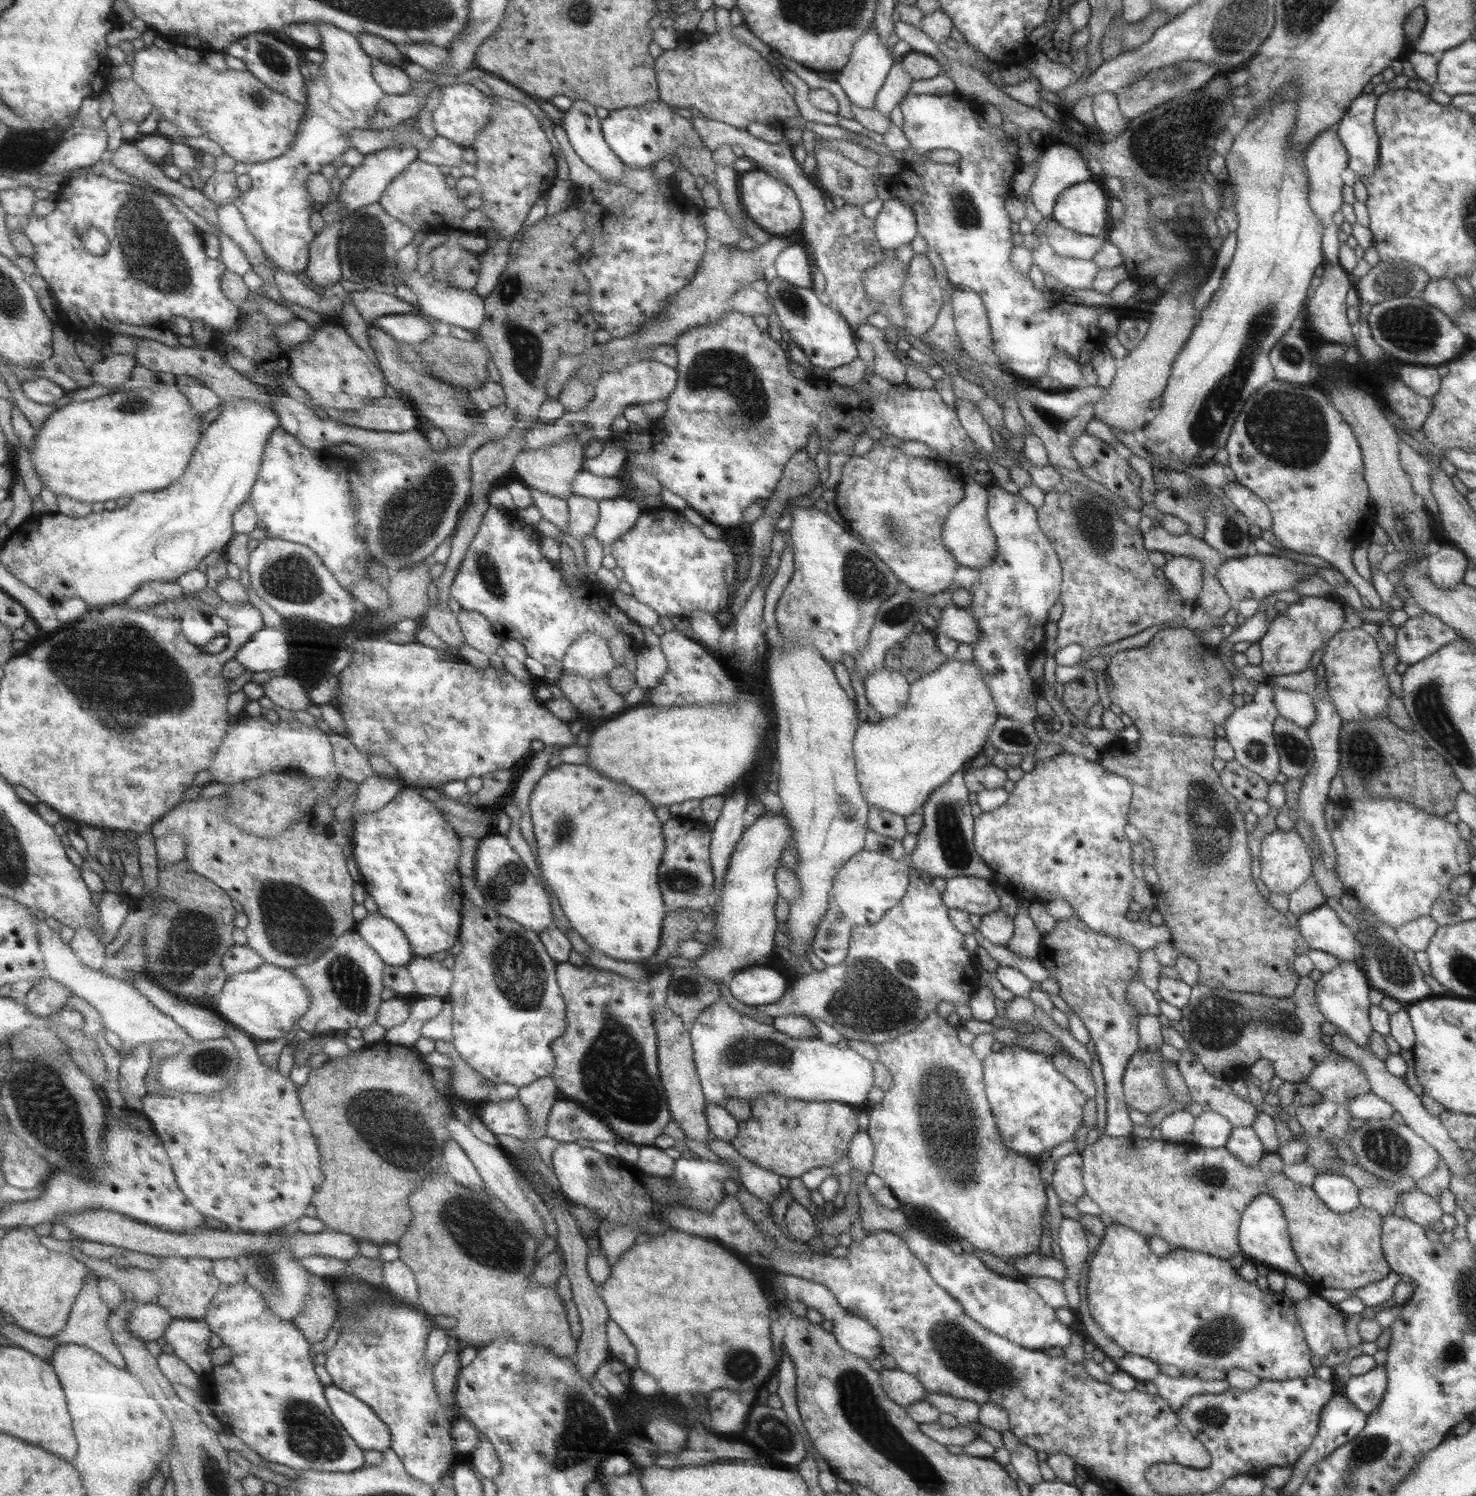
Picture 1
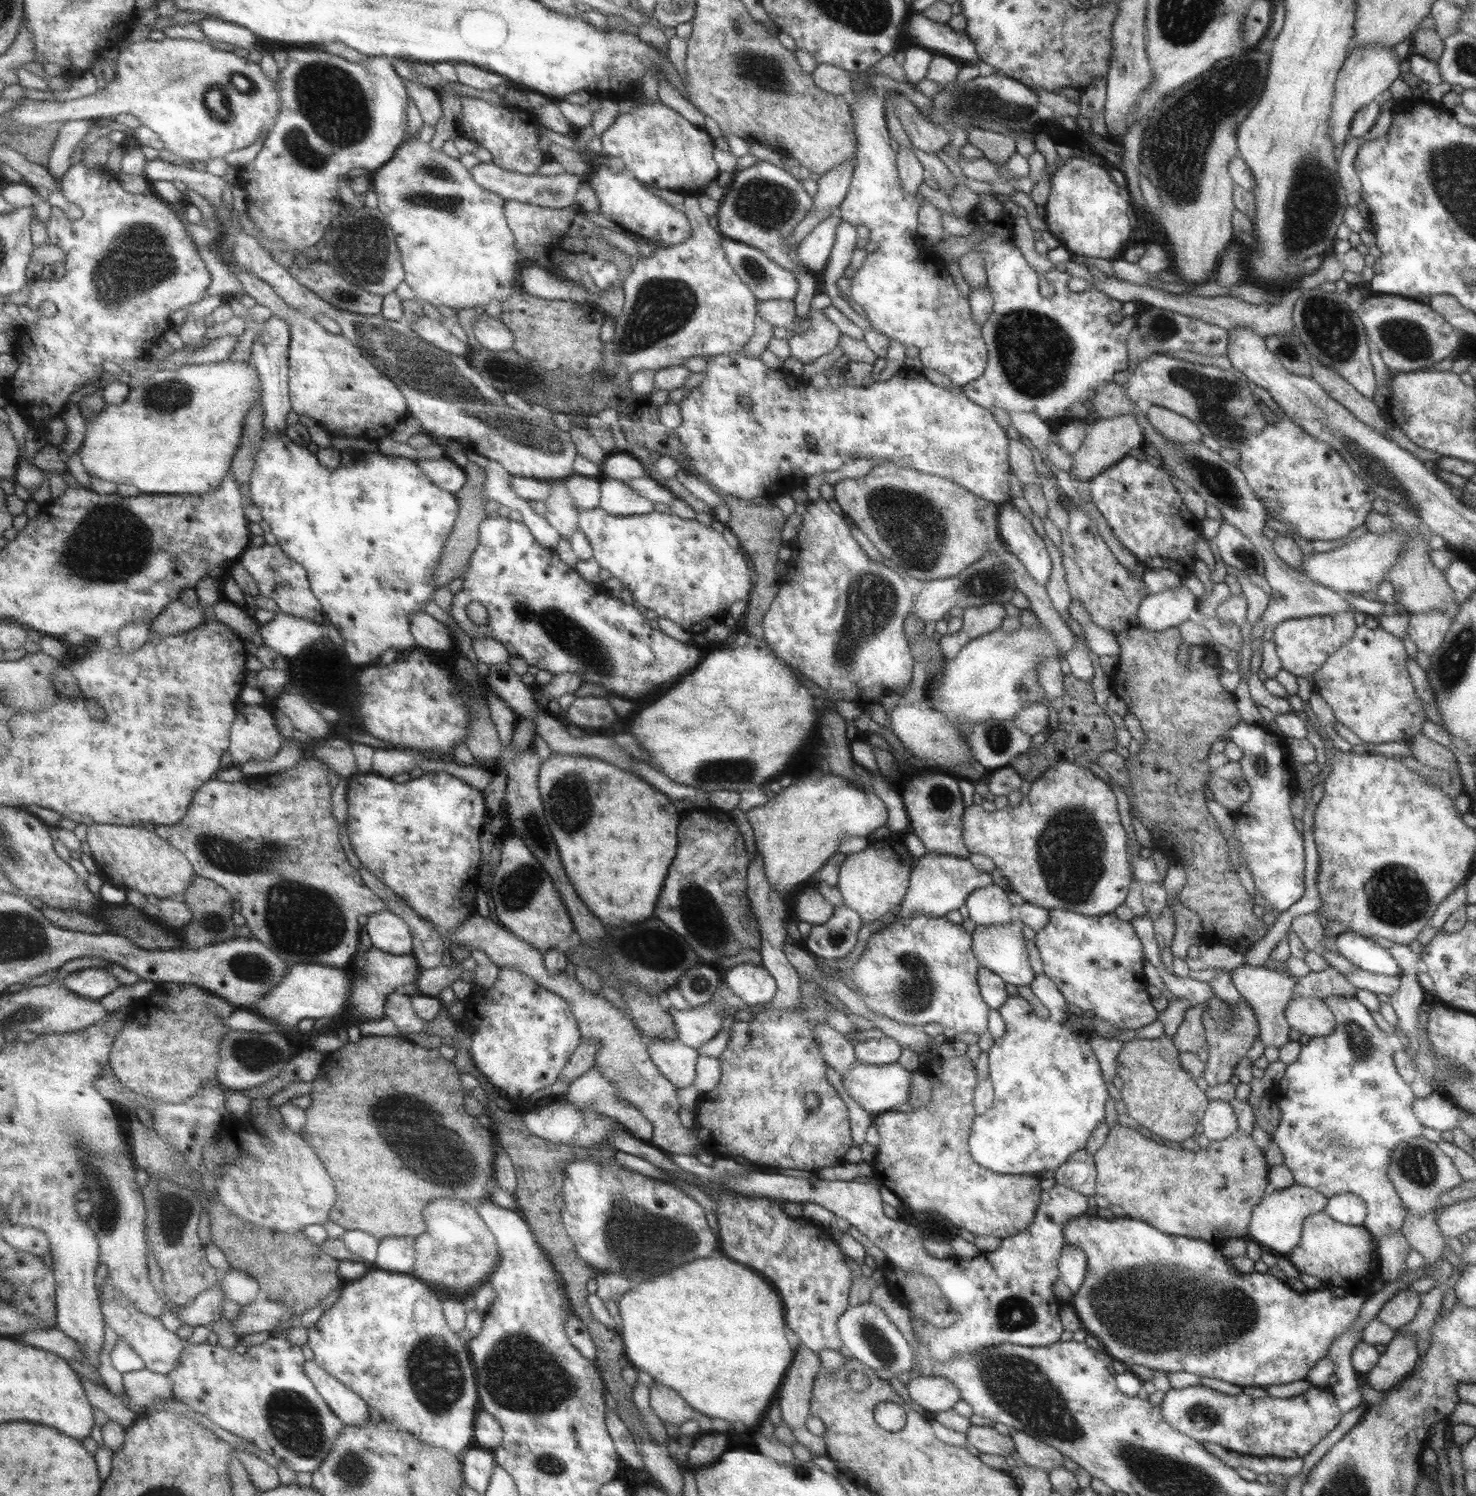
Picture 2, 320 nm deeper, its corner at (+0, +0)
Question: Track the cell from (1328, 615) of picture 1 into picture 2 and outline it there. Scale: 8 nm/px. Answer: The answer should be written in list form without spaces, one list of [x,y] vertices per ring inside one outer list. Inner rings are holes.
[[[1353,612],[1290,618],[1274,629],[1273,641],[1276,643],[1278,658],[1284,669],[1297,677],[1311,677],[1334,653],[1353,639],[1356,627]]]

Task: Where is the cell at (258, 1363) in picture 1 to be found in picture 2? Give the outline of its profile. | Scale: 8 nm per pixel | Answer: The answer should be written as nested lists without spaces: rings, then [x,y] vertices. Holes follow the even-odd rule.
[[[270,1337],[266,1343],[251,1347],[245,1354],[231,1348],[204,1342],[194,1346],[188,1344],[180,1364],[168,1377],[174,1382],[176,1399],[192,1407],[196,1413],[205,1415],[215,1424],[256,1444],[261,1450],[270,1452],[296,1472],[316,1473],[334,1448],[339,1434],[343,1433],[344,1420],[330,1407],[324,1395],[308,1376],[306,1354],[285,1337]]]

